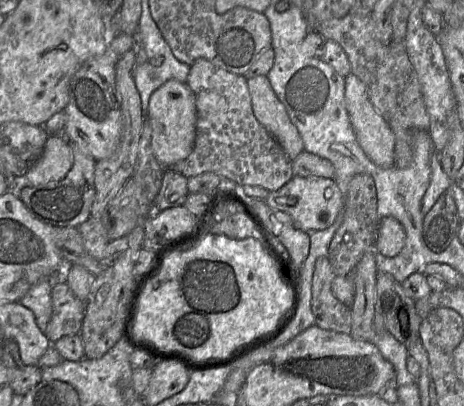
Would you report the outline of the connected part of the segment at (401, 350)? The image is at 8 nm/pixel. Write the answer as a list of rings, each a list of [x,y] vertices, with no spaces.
[[[389,332],[376,333],[372,342],[378,347],[383,357],[393,365],[398,386],[416,383],[416,379],[406,368],[408,353],[405,344],[396,340]]]

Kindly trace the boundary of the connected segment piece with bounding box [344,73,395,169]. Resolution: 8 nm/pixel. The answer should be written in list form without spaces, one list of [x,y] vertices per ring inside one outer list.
[[[352,73],[344,79],[346,109],[359,145],[377,166],[394,167],[395,137],[391,128],[370,102],[366,85]]]

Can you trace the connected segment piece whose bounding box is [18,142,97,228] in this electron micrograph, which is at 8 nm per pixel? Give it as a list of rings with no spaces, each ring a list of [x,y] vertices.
[[[69,142],[69,144],[74,160],[67,175],[59,181],[25,187],[18,193],[18,197],[40,222],[54,227],[78,228],[91,217],[91,207],[95,198],[94,178],[97,162],[75,143]]]

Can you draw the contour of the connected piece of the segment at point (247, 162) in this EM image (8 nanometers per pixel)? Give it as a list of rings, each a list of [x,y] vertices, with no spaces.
[[[197,59],[191,66],[185,82],[195,95],[197,109],[196,138],[192,153],[183,161],[171,166],[170,169],[186,178],[203,173],[215,173],[227,178],[239,186],[250,185],[262,187],[269,192],[276,191],[292,179],[291,160],[279,143],[256,119],[251,96],[244,75],[229,72],[214,65],[207,59]]]

